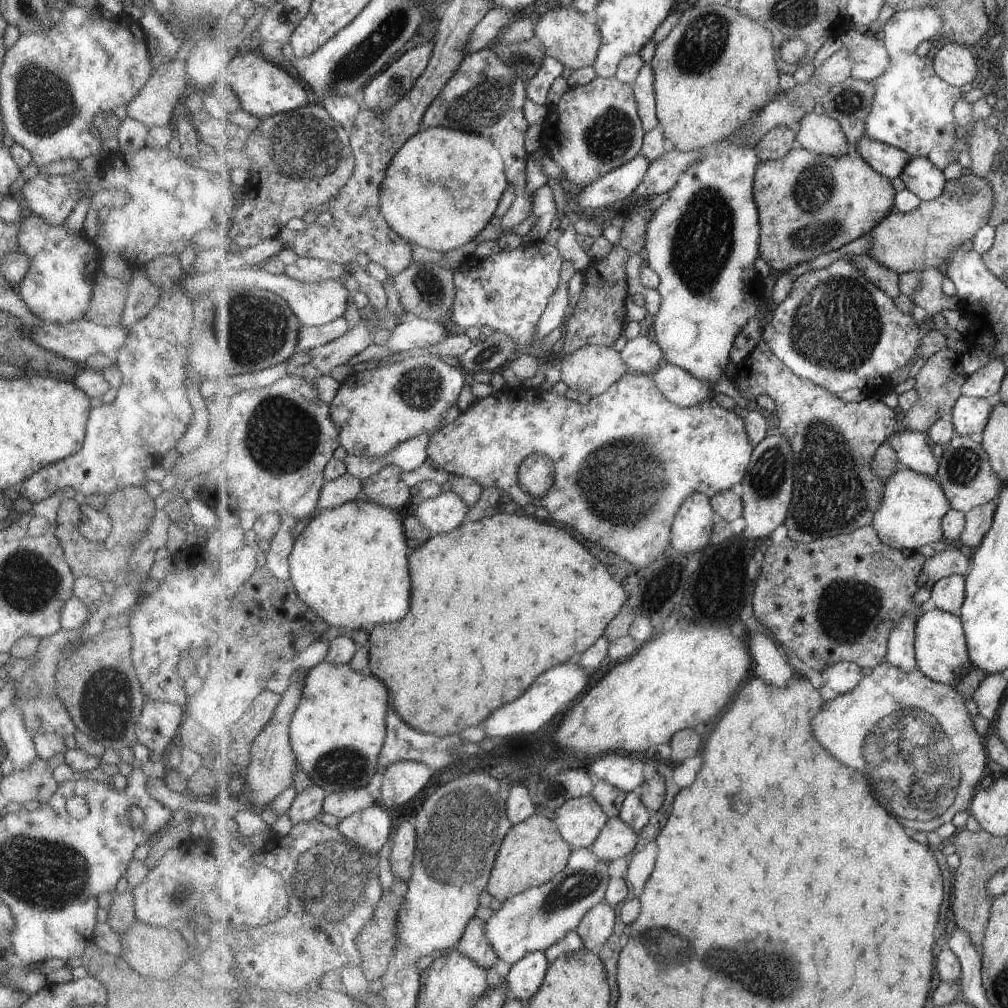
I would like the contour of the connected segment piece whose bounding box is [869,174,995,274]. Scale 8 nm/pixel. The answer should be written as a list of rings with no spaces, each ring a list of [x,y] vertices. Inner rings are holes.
[[[965,174],[959,180],[947,181],[945,192],[939,198],[932,201],[922,201],[919,208],[908,213],[894,210],[883,222],[880,222],[869,233],[872,236],[872,248],[869,254],[899,274],[923,271],[927,267],[943,269],[946,260],[952,255],[952,251],[957,247],[969,245],[972,238],[975,238],[984,226],[990,224],[994,204],[994,190],[987,177]]]

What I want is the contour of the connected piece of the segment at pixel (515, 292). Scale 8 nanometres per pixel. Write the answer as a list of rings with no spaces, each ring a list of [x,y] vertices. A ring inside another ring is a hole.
[[[545,240],[521,244],[513,250],[501,249],[486,257],[469,257],[453,270],[457,296],[452,320],[465,329],[489,326],[513,337],[521,346],[531,344],[538,322],[559,288],[563,260],[559,250]]]

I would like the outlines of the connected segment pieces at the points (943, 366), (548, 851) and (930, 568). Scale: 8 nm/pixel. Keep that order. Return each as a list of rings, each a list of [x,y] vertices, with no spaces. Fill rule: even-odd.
[[[947,348],[934,354],[925,362],[916,376],[914,388],[918,390],[920,399],[911,410],[906,412],[899,429],[901,431],[921,431],[927,434],[931,426],[938,420],[951,421],[955,403],[963,396],[962,388],[968,378],[969,374],[962,365],[960,353]]]
[[[541,813],[531,815],[507,833],[486,890],[500,903],[507,902],[526,890],[542,887],[553,880],[567,866],[571,855],[570,843],[563,838],[556,820],[550,820]]]
[[[945,548],[933,557],[929,557],[925,563],[922,580],[929,578],[935,582],[951,575],[967,574],[970,570],[970,559],[954,548]]]

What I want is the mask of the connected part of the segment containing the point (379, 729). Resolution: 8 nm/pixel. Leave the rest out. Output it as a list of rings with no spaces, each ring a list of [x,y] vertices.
[[[323,660],[311,668],[311,670],[309,670],[304,684],[303,698],[301,699],[300,705],[296,708],[290,726],[290,743],[299,766],[302,768],[304,773],[306,773],[313,784],[321,787],[324,791],[327,792],[327,794],[334,793],[335,791],[346,791],[351,789],[358,789],[361,787],[371,787],[371,782],[369,782],[369,780],[371,780],[371,778],[373,778],[377,772],[382,770],[378,760],[382,756],[382,750],[385,746],[385,741],[387,738],[386,718],[390,712],[390,707],[392,706],[390,696],[391,692],[382,680],[379,680],[379,678],[377,678],[375,675],[367,676],[361,674],[361,672],[352,667],[350,663],[338,665],[327,660]]]

